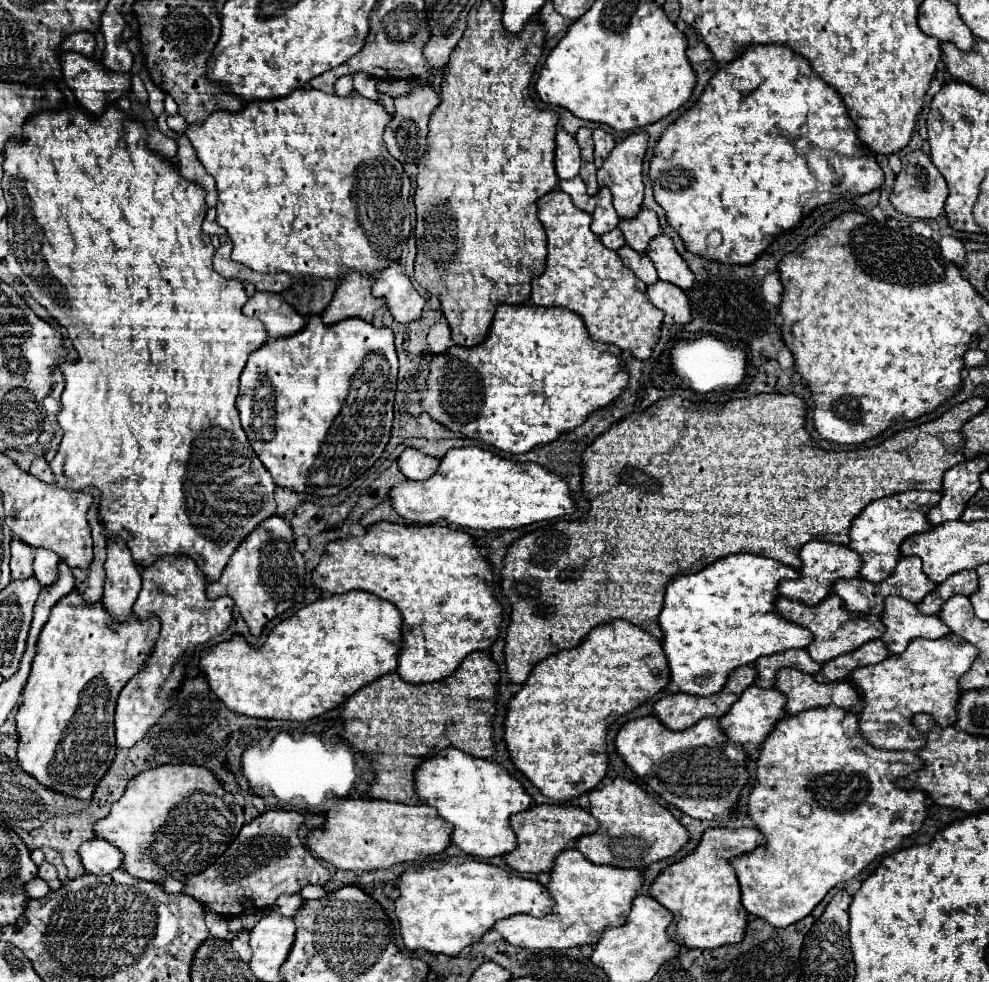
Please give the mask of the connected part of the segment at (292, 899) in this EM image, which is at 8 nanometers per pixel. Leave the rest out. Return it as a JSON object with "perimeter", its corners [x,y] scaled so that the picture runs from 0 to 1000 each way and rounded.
{"perimeter":[[[296,910],[296,912],[282,912],[282,914],[278,916],[278,921],[272,923],[270,927],[284,929],[284,933],[292,933],[292,935],[296,935],[298,929],[300,929],[300,925],[302,925],[304,921],[306,921],[306,916],[304,916],[302,910]]]}

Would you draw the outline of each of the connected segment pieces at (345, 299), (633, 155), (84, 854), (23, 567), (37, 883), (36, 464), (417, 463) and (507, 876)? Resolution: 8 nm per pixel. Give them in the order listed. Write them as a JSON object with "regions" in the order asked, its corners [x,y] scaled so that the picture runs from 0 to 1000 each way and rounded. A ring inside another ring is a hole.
{"regions":[[[[351,277],[345,283],[335,310],[329,314],[327,326],[329,330],[337,330],[353,322],[363,322],[375,328],[379,316],[385,312],[389,312],[389,305],[375,299],[373,283],[365,277]]],[[[652,134],[636,136],[632,143],[628,143],[620,151],[620,155],[616,155],[614,163],[604,173],[606,191],[614,189],[618,193],[620,208],[622,208],[626,222],[640,222],[650,208],[650,177],[648,175],[650,175],[650,159],[654,155],[654,143],[656,143],[656,138]]],[[[98,851],[80,864],[80,872],[86,888],[96,892],[104,892],[118,886],[124,876],[122,868],[116,862]]],[[[21,550],[11,552],[11,587],[13,589],[29,589],[33,585],[33,558],[29,554],[21,554]]],[[[38,893],[25,900],[25,910],[27,910],[31,915],[43,914],[50,907],[51,904],[48,900]]],[[[37,466],[37,468],[33,468],[29,481],[35,483],[37,487],[46,489],[46,491],[54,491],[54,479],[50,477],[50,470],[48,470],[46,466]]],[[[412,454],[405,460],[405,464],[401,466],[401,473],[403,473],[403,479],[410,483],[410,487],[414,487],[414,489],[430,489],[430,487],[440,483],[440,479],[444,475],[444,468],[428,462],[422,456]]],[[[452,874],[434,878],[432,882],[416,882],[403,892],[401,906],[403,912],[397,914],[397,927],[410,965],[452,974],[462,974],[470,963],[484,957],[503,937],[519,931],[551,933],[559,923],[553,904],[545,898],[478,874],[470,874],[468,878]]]]}

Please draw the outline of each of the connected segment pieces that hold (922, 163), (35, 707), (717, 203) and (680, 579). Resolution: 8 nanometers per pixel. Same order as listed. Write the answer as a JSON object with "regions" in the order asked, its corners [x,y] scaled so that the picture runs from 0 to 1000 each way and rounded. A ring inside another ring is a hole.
{"regions":[[[[923,153],[913,161],[911,175],[905,181],[903,198],[901,198],[901,208],[905,210],[907,216],[927,222],[927,224],[945,224],[947,220],[953,218],[953,210],[958,204],[958,187],[956,181],[949,177],[949,173],[943,169],[937,157],[931,153]]],[[[78,601],[70,603],[54,617],[52,627],[41,642],[31,686],[23,701],[23,715],[15,729],[19,749],[17,774],[27,788],[37,792],[39,798],[76,813],[92,813],[118,764],[114,743],[118,707],[130,695],[130,690],[141,684],[147,668],[161,650],[161,637],[163,635],[157,625],[153,625],[149,631],[141,631],[137,625],[132,625],[130,631],[118,633],[106,623],[104,611],[88,615]]],[[[784,45],[782,47],[761,47],[761,49],[753,51],[751,57],[729,67],[723,73],[723,77],[713,88],[705,106],[701,110],[697,110],[693,116],[689,116],[670,134],[668,143],[664,145],[664,149],[660,153],[656,179],[660,185],[660,196],[662,196],[664,208],[672,214],[674,226],[691,242],[693,253],[715,265],[725,265],[725,267],[733,267],[733,269],[759,269],[780,248],[780,244],[786,238],[802,232],[824,210],[830,210],[830,208],[836,208],[836,206],[842,206],[842,204],[848,204],[854,200],[862,202],[862,200],[879,198],[893,189],[893,173],[887,167],[887,163],[883,161],[883,157],[871,147],[871,143],[867,138],[867,130],[865,130],[862,122],[858,120],[850,98],[822,73],[820,65],[812,57],[808,57],[806,53],[802,53],[796,47],[784,47]]],[[[737,564],[733,568],[729,568],[727,572],[723,570],[721,574],[717,574],[715,578],[711,578],[709,582],[703,582],[703,585],[697,585],[697,587],[680,587],[680,591],[676,591],[674,595],[674,603],[672,603],[672,611],[670,611],[670,621],[666,625],[666,640],[670,644],[670,664],[672,664],[672,670],[674,670],[674,676],[676,676],[676,684],[678,684],[678,695],[683,695],[687,699],[687,705],[693,705],[693,707],[703,707],[703,709],[717,709],[717,707],[723,707],[731,701],[731,697],[735,695],[735,688],[745,680],[745,678],[751,678],[751,676],[761,676],[765,670],[769,668],[780,668],[780,666],[788,666],[788,664],[794,664],[794,662],[800,662],[800,660],[814,660],[822,648],[806,637],[806,635],[800,635],[796,631],[792,631],[784,619],[782,619],[782,613],[786,611],[786,597],[790,591],[794,589],[808,589],[808,582],[802,580],[800,576],[794,576],[794,574],[788,574],[786,570],[780,570],[780,568],[771,568],[771,566],[763,566],[763,564]]]]}

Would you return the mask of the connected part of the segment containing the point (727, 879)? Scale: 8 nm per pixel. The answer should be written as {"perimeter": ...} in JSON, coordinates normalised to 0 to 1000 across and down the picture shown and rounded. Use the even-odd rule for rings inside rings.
{"perimeter":[[[715,843],[711,847],[711,853],[707,855],[707,859],[703,862],[703,866],[699,866],[699,870],[695,870],[691,876],[674,882],[664,894],[662,898],[656,902],[656,912],[660,912],[664,919],[668,919],[668,923],[672,923],[674,927],[678,927],[683,931],[683,939],[674,945],[674,951],[695,963],[695,965],[725,965],[731,961],[743,961],[751,955],[753,951],[753,943],[755,943],[755,929],[749,921],[749,906],[747,906],[747,898],[743,892],[743,886],[737,880],[737,874],[757,868],[761,864],[765,864],[771,857],[771,851],[767,845],[763,843]]]}

